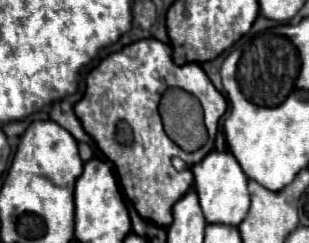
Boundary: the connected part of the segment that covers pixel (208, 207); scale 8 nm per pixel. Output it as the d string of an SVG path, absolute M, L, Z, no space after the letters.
M212 150L210 154L204 156L202 162L192 166L192 172L194 172L194 186L206 220L210 224L238 226L250 208L250 196L248 196L248 178L242 172L234 154Z

